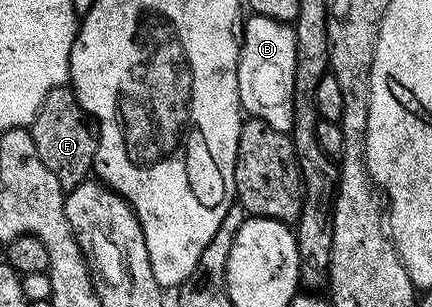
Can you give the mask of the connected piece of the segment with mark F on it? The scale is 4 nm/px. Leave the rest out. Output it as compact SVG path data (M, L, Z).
M62 87L50 91L35 115L31 132L35 139L35 151L39 151L39 159L43 159L47 171L51 171L55 179L59 179L62 189L74 189L94 172L97 133L72 88Z

